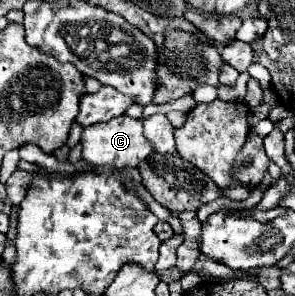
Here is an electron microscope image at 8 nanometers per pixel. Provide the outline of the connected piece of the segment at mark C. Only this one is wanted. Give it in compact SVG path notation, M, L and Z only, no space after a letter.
M129 115L115 117L107 123L91 125L83 131L81 137L83 145L83 159L91 165L113 165L113 167L137 167L145 157L153 153L153 145L145 141L143 137L143 125L141 119L133 119Z

